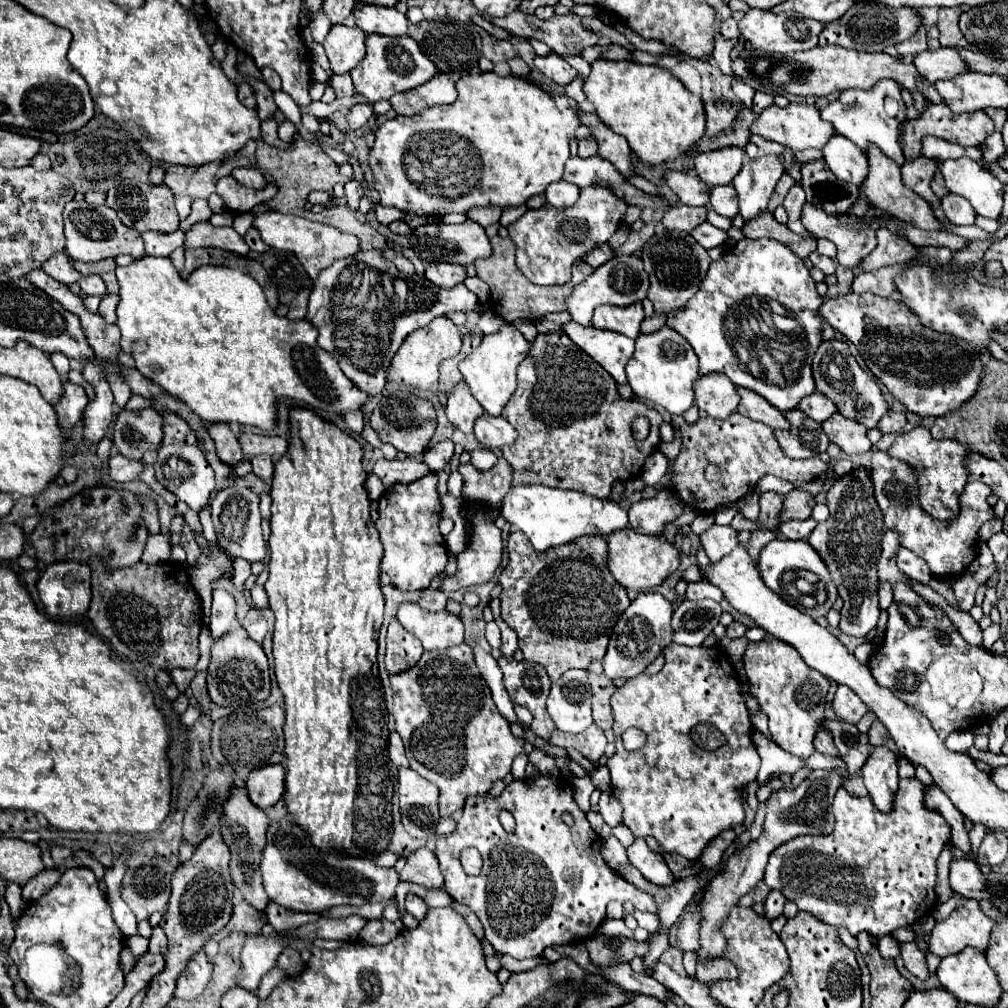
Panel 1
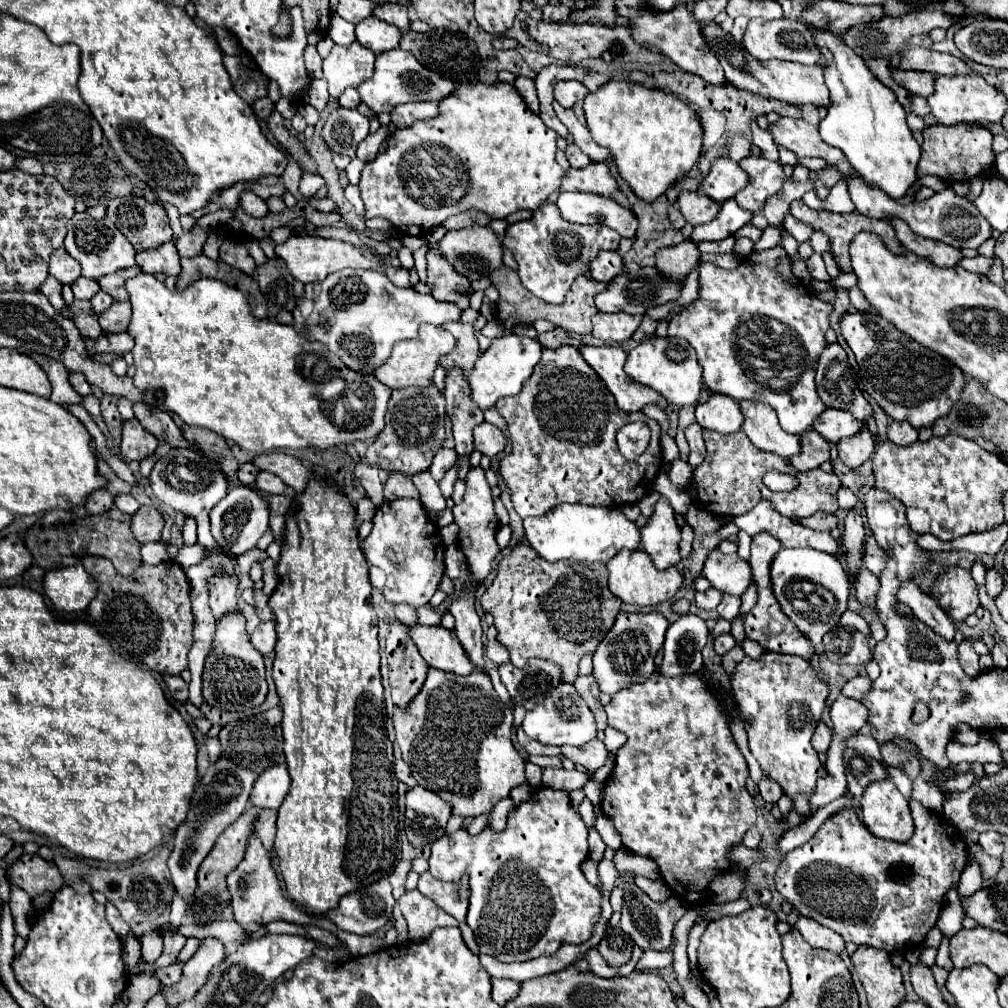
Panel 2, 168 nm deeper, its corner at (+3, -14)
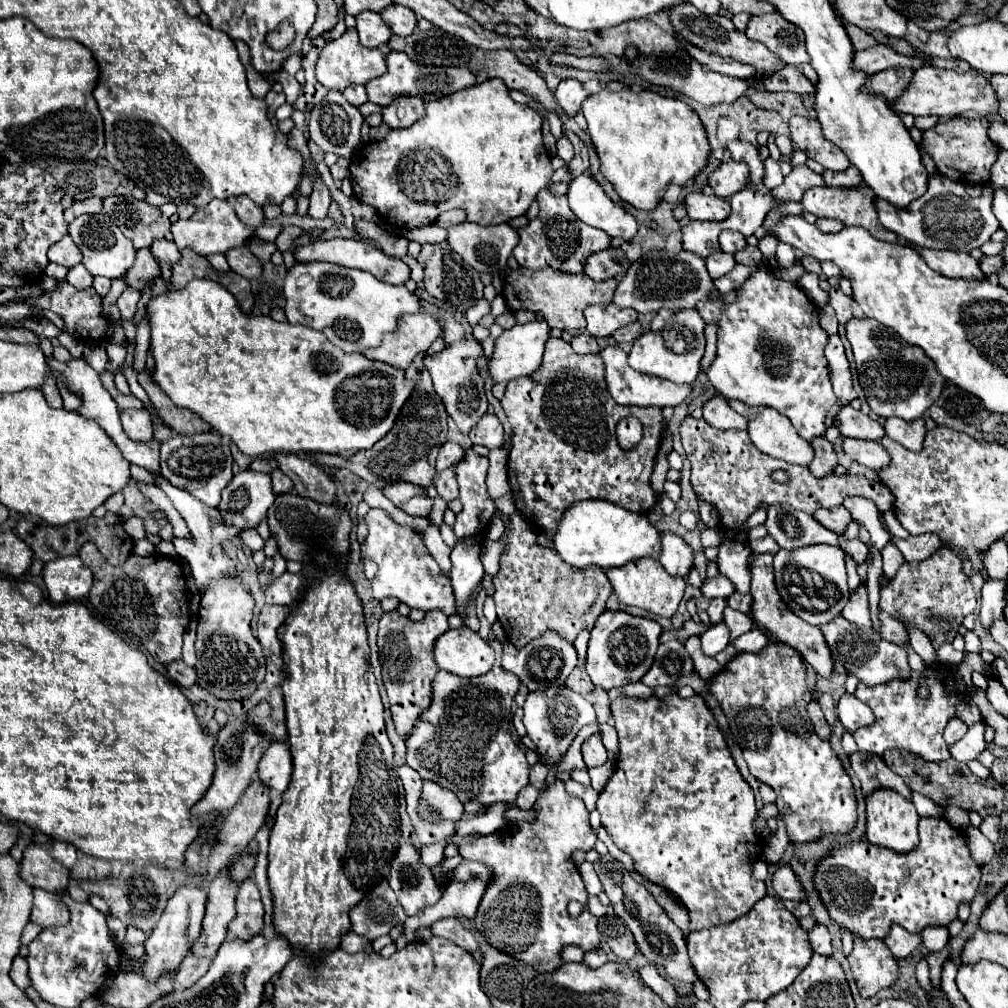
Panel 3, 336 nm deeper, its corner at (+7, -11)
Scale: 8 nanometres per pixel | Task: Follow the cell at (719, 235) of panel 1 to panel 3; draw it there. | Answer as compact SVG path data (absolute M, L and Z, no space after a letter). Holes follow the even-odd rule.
M722 230L720 232L720 248L722 248L722 252L736 254L744 246L746 246L746 238L740 236L738 232L730 232L730 230Z

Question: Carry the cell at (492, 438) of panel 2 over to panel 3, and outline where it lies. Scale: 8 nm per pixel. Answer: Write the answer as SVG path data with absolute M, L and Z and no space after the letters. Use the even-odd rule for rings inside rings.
M484 414L484 418L470 430L470 440L486 448L500 448L504 442L504 430L494 414Z

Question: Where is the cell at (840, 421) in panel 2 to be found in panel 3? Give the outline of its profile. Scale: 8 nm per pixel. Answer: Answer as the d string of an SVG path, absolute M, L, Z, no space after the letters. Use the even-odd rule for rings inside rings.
M844 406L840 410L840 416L836 416L834 426L838 426L840 432L846 438L860 438L860 440L880 442L886 436L884 426L878 420L872 420L862 410L854 410L850 406Z

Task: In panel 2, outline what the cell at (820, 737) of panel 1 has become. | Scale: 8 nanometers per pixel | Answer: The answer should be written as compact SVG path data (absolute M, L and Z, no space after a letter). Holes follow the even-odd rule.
M820 723L814 731L814 737L812 737L814 751L816 753L826 753L828 747L830 747L830 741L832 741L832 731L824 723Z

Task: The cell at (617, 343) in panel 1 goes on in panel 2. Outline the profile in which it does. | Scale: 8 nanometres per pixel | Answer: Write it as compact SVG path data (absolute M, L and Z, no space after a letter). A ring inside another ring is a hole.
M582 345L578 351L584 357L584 361L606 383L608 391L614 395L622 411L640 411L646 403L656 403L664 409L664 399L660 399L660 395L652 395L648 387L638 387L638 383L632 383L632 379L624 375L622 367L626 361L626 351L622 347L618 345L614 347Z

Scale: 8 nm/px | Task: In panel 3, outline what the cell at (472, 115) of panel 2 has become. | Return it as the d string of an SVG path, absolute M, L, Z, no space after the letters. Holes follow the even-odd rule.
M490 78L482 84L476 84L468 90L460 90L460 92L454 92L452 96L442 96L438 100L432 100L426 104L426 114L422 118L418 118L412 126L408 128L394 128L386 134L384 140L380 142L368 142L364 146L360 146L356 150L356 154L352 156L352 162L350 162L350 180L352 180L352 188L354 188L354 196L358 200L362 200L364 204L370 204L372 208L376 208L378 216L392 224L392 226L398 226L398 228L420 228L420 226L426 226L426 222L436 222L436 218L446 212L446 210L452 210L452 208L462 208L466 212L466 220L468 222L476 222L480 226L492 226L492 224L504 224L516 216L524 216L530 208L530 204L536 200L536 194L544 188L550 186L550 178L552 178L552 166L550 166L550 156L546 154L544 150L544 144L542 144L542 116L538 110L530 108L528 104L518 104L510 98L508 94L510 90L506 88L506 84L502 80L496 80L496 78Z

